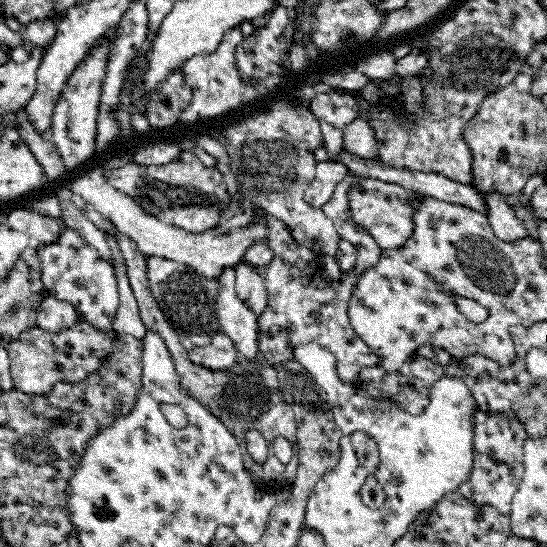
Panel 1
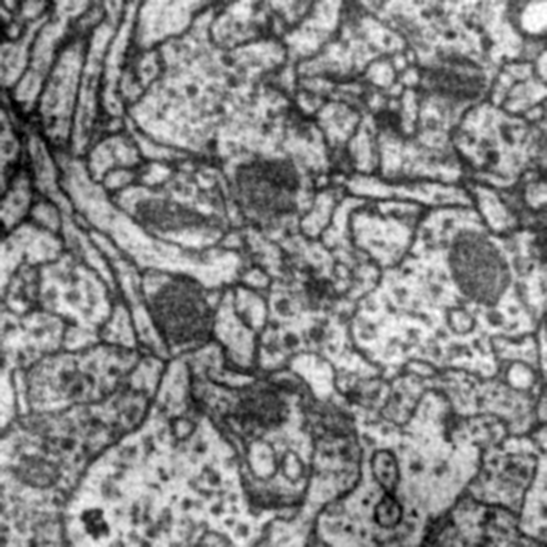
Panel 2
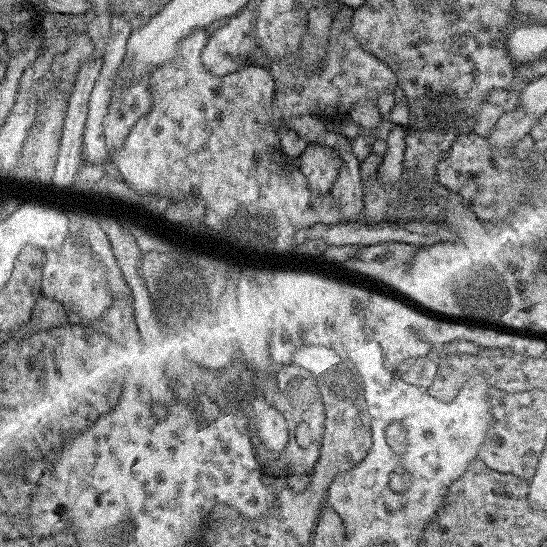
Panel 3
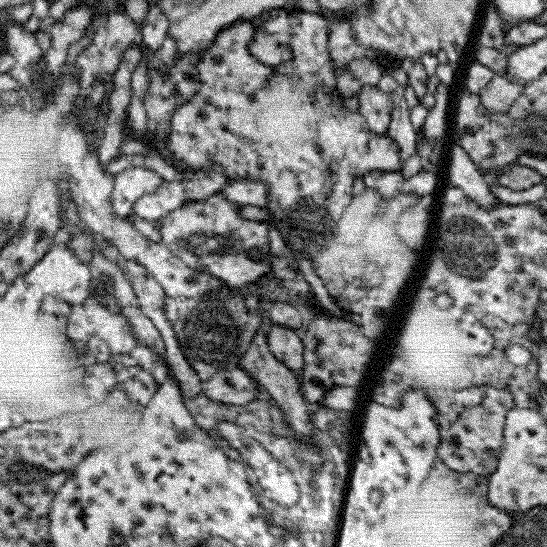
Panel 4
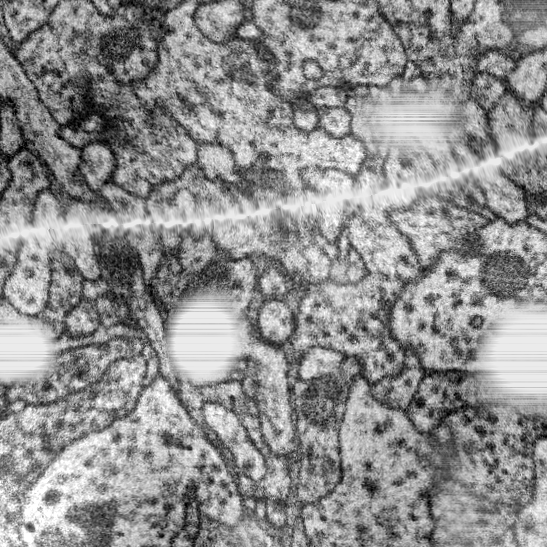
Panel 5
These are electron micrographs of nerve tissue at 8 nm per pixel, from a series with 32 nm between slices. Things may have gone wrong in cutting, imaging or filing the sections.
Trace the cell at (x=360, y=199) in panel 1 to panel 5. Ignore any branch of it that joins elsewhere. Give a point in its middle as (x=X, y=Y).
(x=444, y=227)

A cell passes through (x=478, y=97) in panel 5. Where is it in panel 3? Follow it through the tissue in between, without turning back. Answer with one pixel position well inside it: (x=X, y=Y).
(x=490, y=113)

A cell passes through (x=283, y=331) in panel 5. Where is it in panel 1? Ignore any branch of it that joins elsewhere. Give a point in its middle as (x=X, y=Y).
(x=249, y=286)

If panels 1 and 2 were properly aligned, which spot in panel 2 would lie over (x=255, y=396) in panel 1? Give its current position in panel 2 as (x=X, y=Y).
(x=273, y=410)

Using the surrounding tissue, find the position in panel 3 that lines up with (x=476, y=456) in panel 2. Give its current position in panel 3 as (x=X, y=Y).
(x=489, y=423)

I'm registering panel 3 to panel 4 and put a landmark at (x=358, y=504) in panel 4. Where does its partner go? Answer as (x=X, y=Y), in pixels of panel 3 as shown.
(x=376, y=488)

